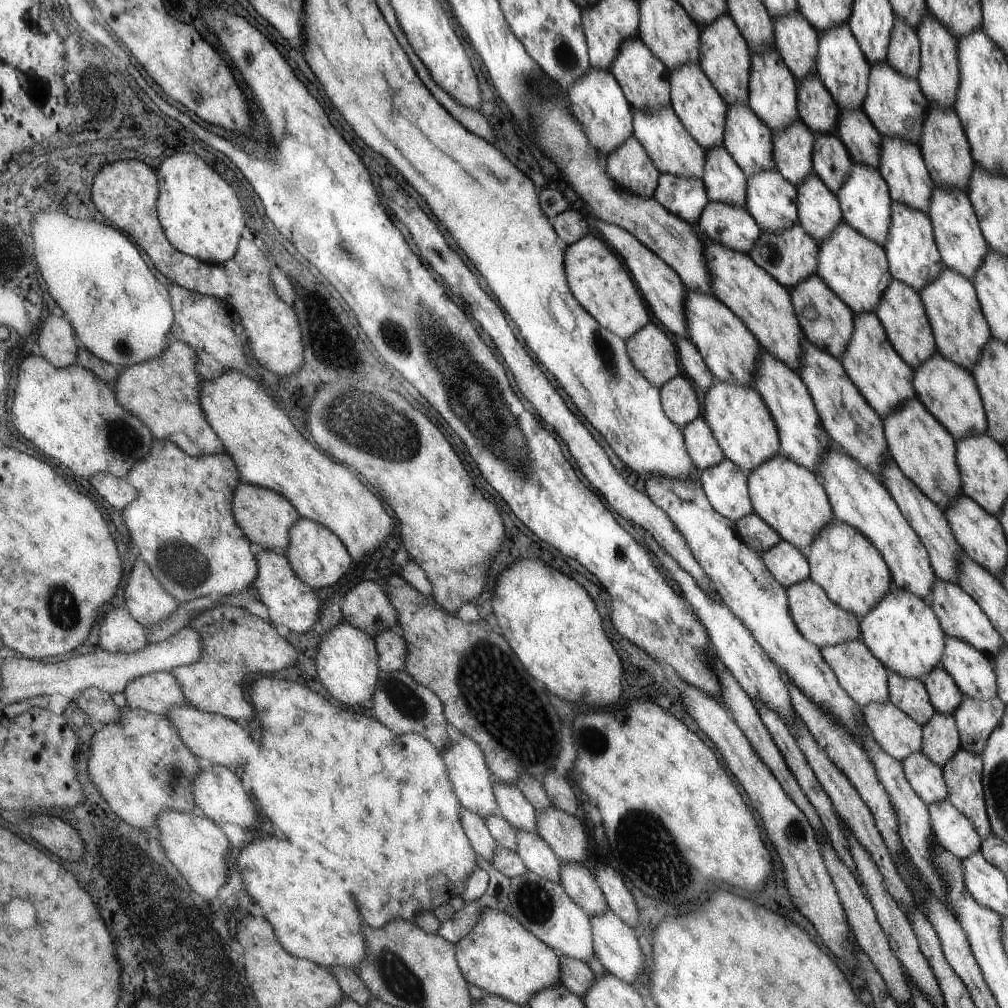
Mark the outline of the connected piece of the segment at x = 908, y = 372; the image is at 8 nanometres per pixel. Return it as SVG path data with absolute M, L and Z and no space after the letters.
M853 312L853 323L855 332L852 342L840 359L841 363L852 383L859 388L863 398L871 404L871 407L880 416L890 417L903 403L918 398L916 387L912 382L915 373L910 364L892 346L883 324L874 312L859 314Z

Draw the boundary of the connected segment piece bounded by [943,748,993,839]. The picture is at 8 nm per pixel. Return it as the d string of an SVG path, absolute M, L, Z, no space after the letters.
M963 748L943 767L949 802L974 824L982 839L989 838L990 816L987 814L983 788L983 759Z

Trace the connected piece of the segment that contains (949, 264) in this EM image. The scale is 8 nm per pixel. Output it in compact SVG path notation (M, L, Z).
M933 188L933 198L929 208L929 219L934 224L935 242L942 254L946 268L954 270L966 279L972 280L989 254L987 240L984 239L979 218L975 214L967 191Z

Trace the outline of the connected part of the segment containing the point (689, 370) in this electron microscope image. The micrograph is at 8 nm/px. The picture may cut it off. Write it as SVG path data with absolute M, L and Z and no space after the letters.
M676 337L679 346L680 362L683 363L683 372L696 382L703 393L712 388L716 383L715 375L705 362L698 347L691 340Z

